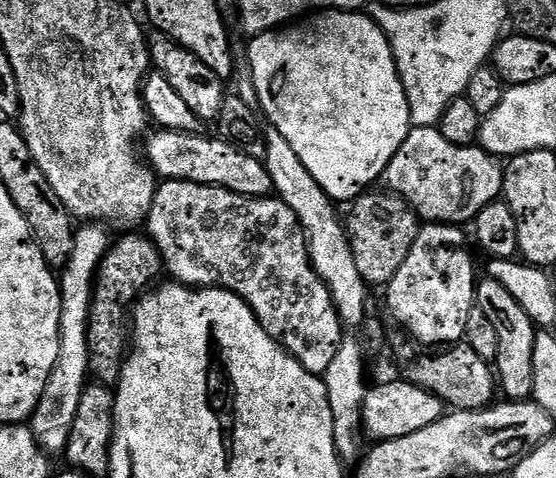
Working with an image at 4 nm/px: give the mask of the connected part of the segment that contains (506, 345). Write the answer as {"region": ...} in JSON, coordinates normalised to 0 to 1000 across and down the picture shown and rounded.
{"region":[[[879,584],[862,586],[856,596],[856,642],[878,659],[878,669],[892,682],[892,703],[899,728],[885,757],[892,774],[892,797],[899,822],[914,839],[950,839],[960,828],[960,770],[957,768],[957,726],[964,726],[964,686],[959,667],[946,657],[942,642],[906,609],[899,592]]]}

